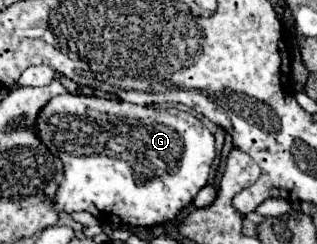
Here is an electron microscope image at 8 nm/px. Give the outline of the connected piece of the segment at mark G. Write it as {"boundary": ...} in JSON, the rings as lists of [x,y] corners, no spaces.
{"boundary":[[[64,93],[64,95],[52,97],[52,101],[48,101],[48,105],[44,105],[44,109],[40,109],[40,117],[36,117],[34,131],[36,131],[36,137],[40,137],[40,141],[44,141],[48,151],[64,163],[64,179],[58,185],[56,195],[52,197],[52,203],[56,205],[56,209],[64,211],[64,213],[86,211],[86,213],[98,217],[100,221],[114,223],[114,225],[118,223],[118,225],[130,225],[130,227],[154,227],[154,225],[160,225],[160,223],[176,217],[184,207],[188,207],[192,203],[196,193],[206,185],[210,165],[216,157],[216,153],[214,153],[214,135],[192,113],[172,109],[172,107],[160,109],[160,107],[152,107],[152,105],[132,105],[132,103],[126,103],[126,101],[120,101],[120,99],[102,99],[102,97],[94,97],[94,95]]]}

